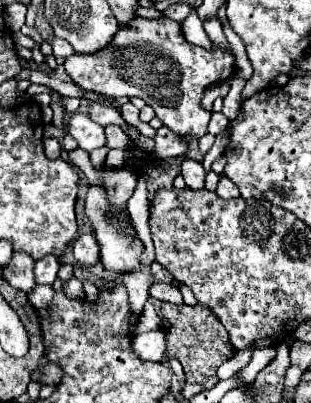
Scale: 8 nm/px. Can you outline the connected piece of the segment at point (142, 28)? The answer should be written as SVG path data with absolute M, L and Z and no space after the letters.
M162 16L162 18L152 18L152 20L132 18L126 26L120 26L118 34L114 34L114 38L110 40L108 46L104 46L102 50L98 50L94 54L72 54L64 62L64 68L66 68L68 76L74 80L74 84L80 86L82 90L92 90L92 92L112 96L112 98L138 96L148 106L154 108L156 116L162 120L164 126L168 126L176 134L200 138L208 132L208 122L210 122L210 112L206 112L200 106L202 94L208 86L224 82L226 78L230 78L236 72L236 58L234 58L232 50L224 50L216 44L210 50L190 44L184 38L182 22Z

